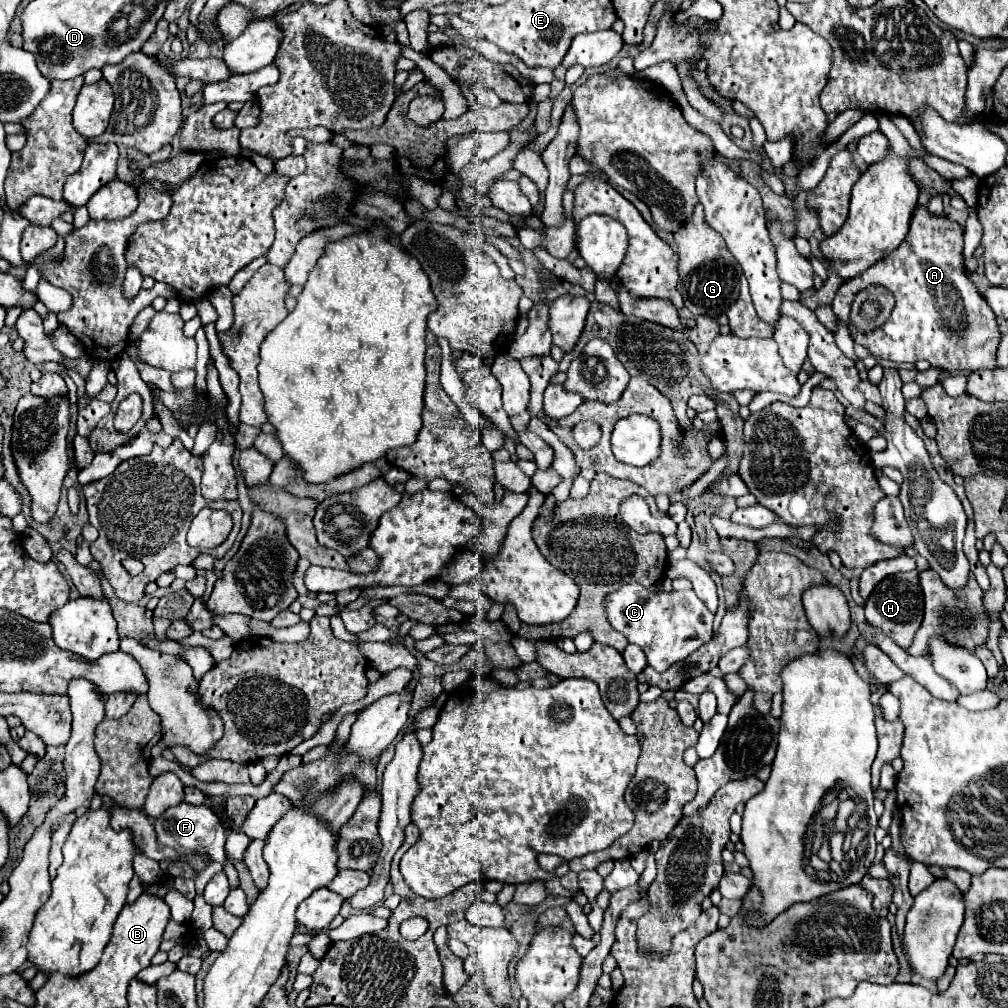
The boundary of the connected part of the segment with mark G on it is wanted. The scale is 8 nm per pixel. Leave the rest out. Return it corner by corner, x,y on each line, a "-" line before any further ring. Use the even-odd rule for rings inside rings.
698,204
692,220
674,234
678,244
678,292
684,296
684,306
692,314
704,314
718,318
728,312
728,308
740,296
740,276
742,268
736,264
736,258
728,252
720,232
708,226
704,218
704,208

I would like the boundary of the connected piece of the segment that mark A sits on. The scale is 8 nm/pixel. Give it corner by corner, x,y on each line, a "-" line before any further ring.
916,208
916,212
912,214
910,232
904,238
904,242
884,260
876,262
866,272
862,272
862,276
856,276
854,280
844,282
842,288
836,292
832,308
834,308
834,314
842,322
848,322
850,304
858,288
866,288
870,284
882,284
890,288
890,292
896,296
896,306
892,310
892,316
882,328
864,334
850,326
854,342
868,348
870,354
878,358
886,358
886,360
912,362
912,364
918,360
926,360
930,362
930,366
940,368
940,370
994,370
996,350
998,350
1002,334
1000,334
992,308
988,308
982,294
976,290
976,286
970,282
970,278
962,270
962,258
964,258
962,256
962,234
964,232
960,224
944,216
932,216
926,208

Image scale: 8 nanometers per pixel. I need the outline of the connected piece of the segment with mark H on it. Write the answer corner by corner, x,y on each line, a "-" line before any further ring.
900,572
894,576
884,578
874,592
870,594
866,606
866,620
876,624
886,636
890,636
896,644
900,644
900,648
908,648
912,644
912,638
916,634
916,630
920,628
922,622
922,610
924,610
924,600
922,600
922,592
920,592
920,582
918,582
918,572

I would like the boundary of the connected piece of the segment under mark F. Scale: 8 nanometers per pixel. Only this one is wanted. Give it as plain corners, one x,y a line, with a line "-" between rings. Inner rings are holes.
178,804
168,808
162,816
158,816
154,820
154,828
156,828
156,838
162,846
170,846
180,854
188,854
188,852
206,852
210,854
216,862
224,864
226,862
226,852
224,852
224,842
226,842
226,830
222,828
218,816
206,806
192,806
192,804

